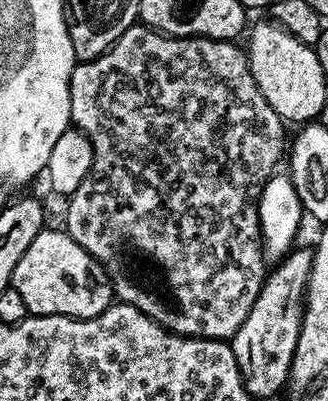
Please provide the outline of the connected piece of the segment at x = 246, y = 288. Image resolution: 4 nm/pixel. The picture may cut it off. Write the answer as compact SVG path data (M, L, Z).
M134 24L127 28L127 32L123 32L123 36L119 36L119 40L115 40L111 49L105 50L97 58L78 61L71 72L69 121L92 142L93 163L83 184L79 184L79 188L68 195L69 207L65 210L64 229L75 240L75 244L83 247L109 273L116 297L124 305L139 308L139 312L158 322L163 329L185 338L232 339L239 324L247 320L247 312L251 312L251 304L255 304L267 277L267 259L261 240L257 201L278 169L277 161L280 158L282 161L286 153L287 126L275 108L267 104L263 92L259 92L259 84L255 84L255 76L251 74L246 51L242 47L240 50L237 45L236 41L219 38L173 38L150 26Z

